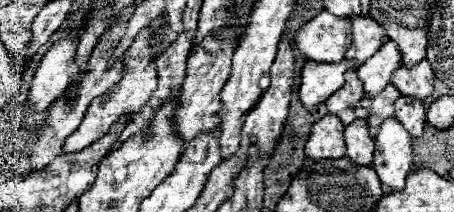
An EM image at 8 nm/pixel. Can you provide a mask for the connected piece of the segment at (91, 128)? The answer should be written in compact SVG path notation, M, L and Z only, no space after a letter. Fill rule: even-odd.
M158 17L158 19L154 19L148 27L144 27L144 29L136 35L134 43L130 45L130 49L128 49L128 51L124 53L124 57L122 57L122 59L124 59L122 79L120 79L118 83L114 83L104 95L96 97L96 99L90 103L90 107L88 107L88 111L86 111L80 127L66 139L66 143L64 143L64 147L62 147L64 153L76 153L76 151L86 149L86 147L92 145L96 139L100 139L102 135L106 135L114 121L118 121L120 117L134 117L134 115L148 103L150 95L156 91L156 67L154 67L154 61L152 61L152 51L150 51L148 35L150 35L156 27L160 27L162 23L164 23L164 19Z

